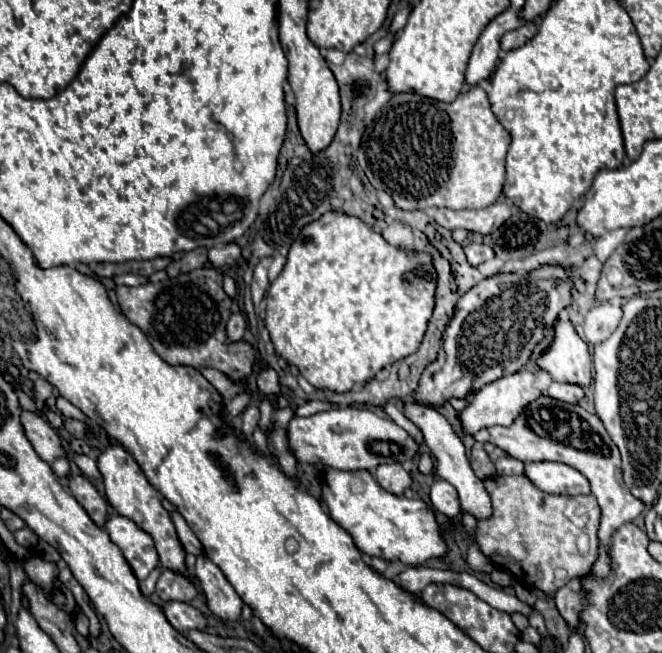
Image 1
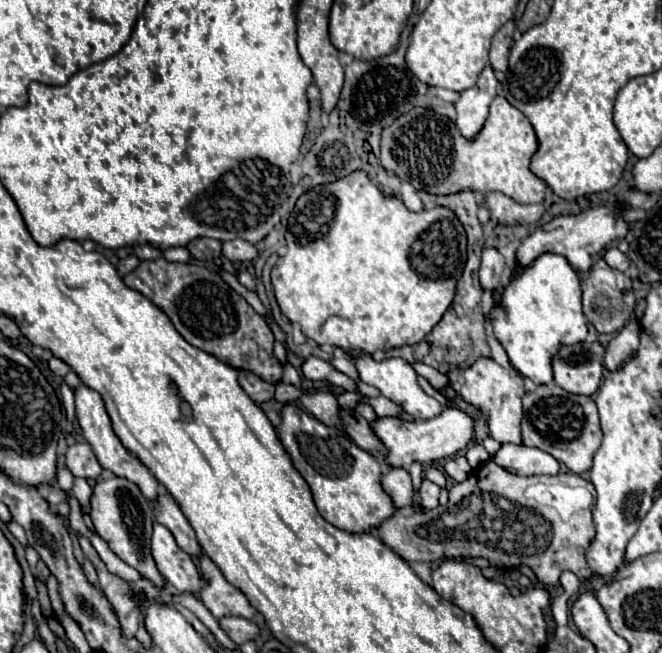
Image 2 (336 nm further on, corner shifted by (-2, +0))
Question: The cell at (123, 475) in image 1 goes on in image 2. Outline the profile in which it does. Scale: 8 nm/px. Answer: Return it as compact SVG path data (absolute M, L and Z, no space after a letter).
M78 385L78 387L74 389L74 395L76 395L76 417L78 417L78 423L80 423L80 419L82 419L82 427L80 427L80 429L82 429L82 433L84 433L84 439L88 439L88 443L90 443L94 455L98 457L102 469L108 469L108 471L112 471L114 475L126 477L128 481L136 483L136 485L142 489L142 493L144 493L150 501L154 501L156 495L158 495L158 481L156 481L156 477L150 473L150 469L148 469L136 455L132 455L128 449L124 449L124 445L120 443L120 439L116 437L116 433L114 433L114 429L112 429L112 423L110 423L110 417L108 417L106 409L104 409L104 403L102 403L100 393L94 391L94 389L90 389L90 387L86 387L86 385Z

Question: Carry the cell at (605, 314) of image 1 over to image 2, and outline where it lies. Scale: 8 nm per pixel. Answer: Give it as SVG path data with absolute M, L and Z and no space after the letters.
M632 319L624 329L620 329L614 335L610 345L606 347L604 367L608 371L620 369L626 361L630 361L630 357L634 357L636 351L638 351L638 321Z

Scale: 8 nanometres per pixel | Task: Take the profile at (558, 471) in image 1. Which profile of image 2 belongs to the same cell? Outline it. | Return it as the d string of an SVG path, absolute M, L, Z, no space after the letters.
M514 443L502 445L492 461L514 475L556 475L560 469L558 461L550 457L550 453Z

